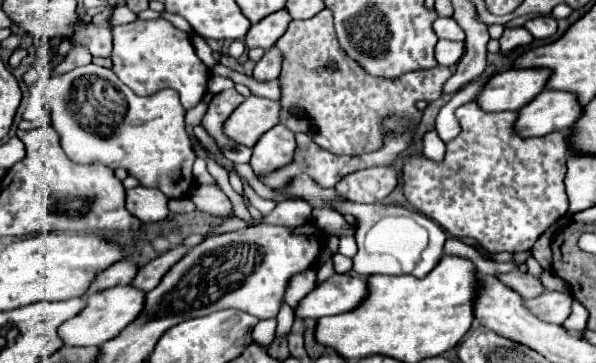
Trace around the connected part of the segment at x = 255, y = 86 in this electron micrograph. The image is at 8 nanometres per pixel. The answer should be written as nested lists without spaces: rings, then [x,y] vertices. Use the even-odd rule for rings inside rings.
[[[216,65],[214,75],[230,77],[230,79],[236,81],[236,83],[242,81],[254,95],[260,95],[260,97],[280,97],[278,79],[274,79],[274,81],[256,81],[254,77],[248,77],[248,75],[242,75],[242,73],[234,73],[234,71],[228,71],[224,65]]]

